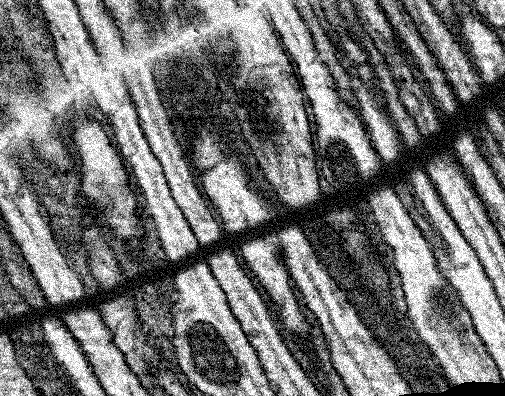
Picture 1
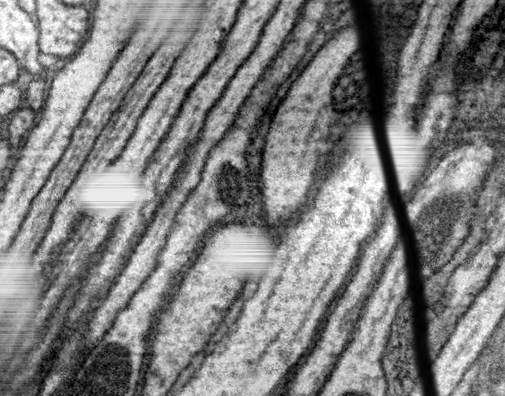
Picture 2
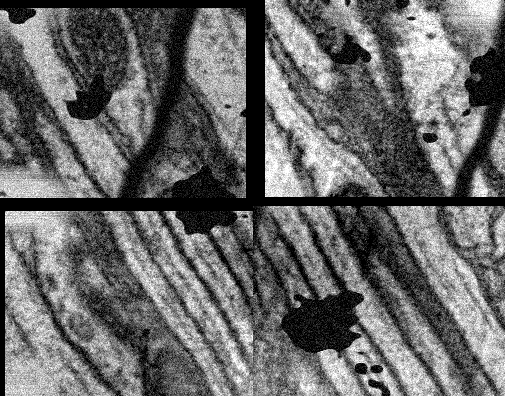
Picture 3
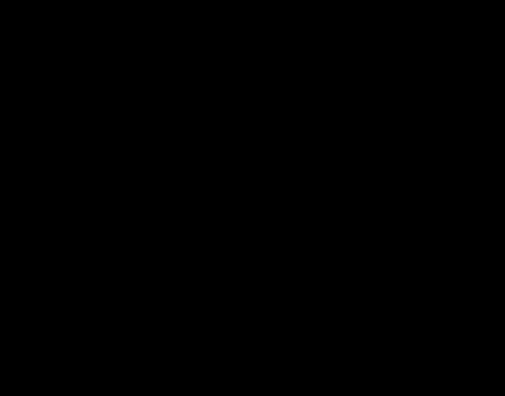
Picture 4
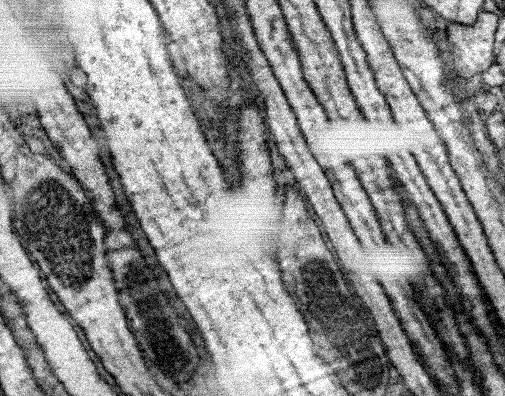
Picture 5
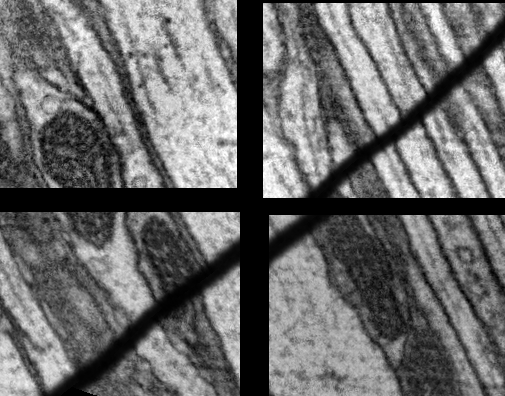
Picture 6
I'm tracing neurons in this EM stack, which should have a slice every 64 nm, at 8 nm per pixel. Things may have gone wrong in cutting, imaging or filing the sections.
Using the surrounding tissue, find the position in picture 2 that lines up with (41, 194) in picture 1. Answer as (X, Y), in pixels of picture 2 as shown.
(499, 233)

